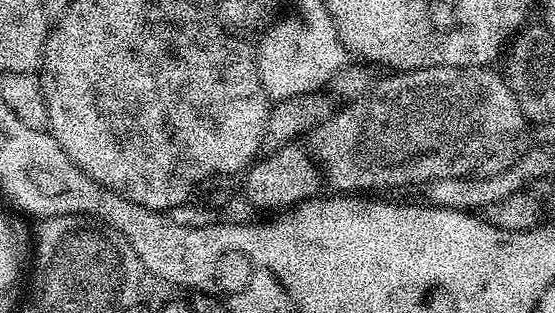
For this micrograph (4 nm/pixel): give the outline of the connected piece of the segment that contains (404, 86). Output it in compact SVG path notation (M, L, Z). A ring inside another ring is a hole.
M437 66L436 68L414 68L412 72L396 71L394 74L387 74L383 81L375 82L371 85L370 91L364 93L357 99L344 103L343 109L336 111L330 120L326 120L320 128L316 128L313 133L315 139L314 155L325 173L325 180L328 185L332 184L332 189L343 194L355 194L359 188L387 188L390 184L412 184L418 186L425 180L433 178L453 178L454 176L467 176L467 160L478 161L479 157L492 147L496 142L511 138L522 124L525 124L525 117L517 98L513 94L511 87L507 85L506 79L494 72L494 67L480 66L477 68L458 68L457 66Z

